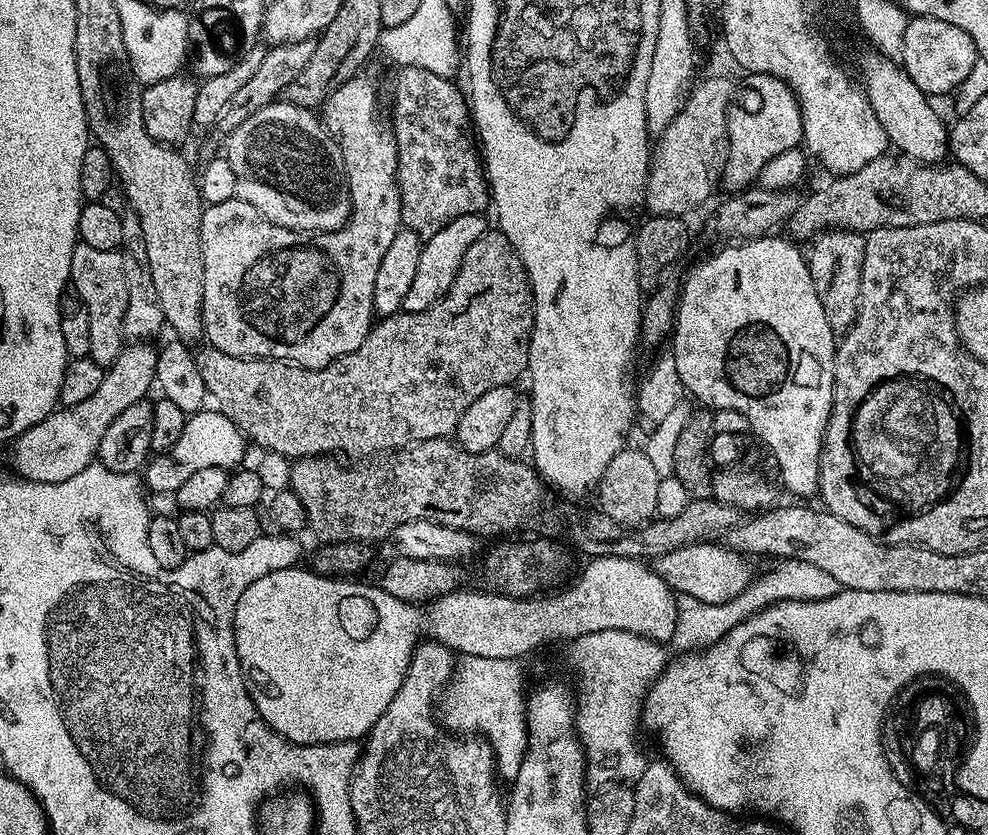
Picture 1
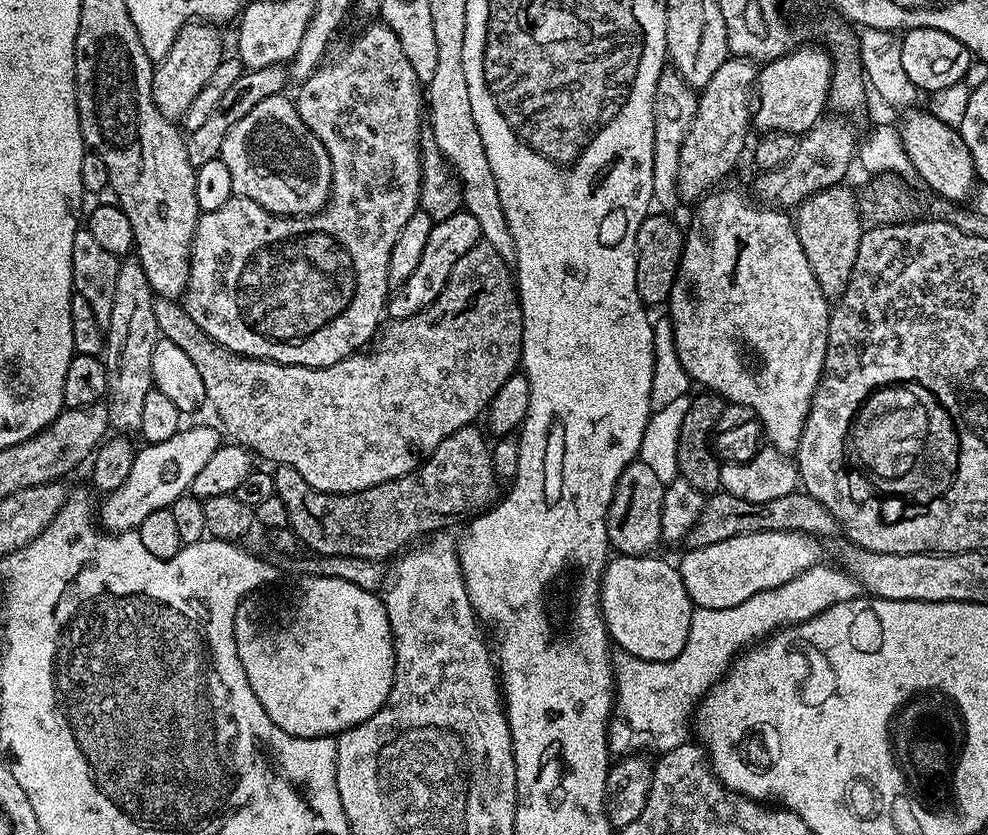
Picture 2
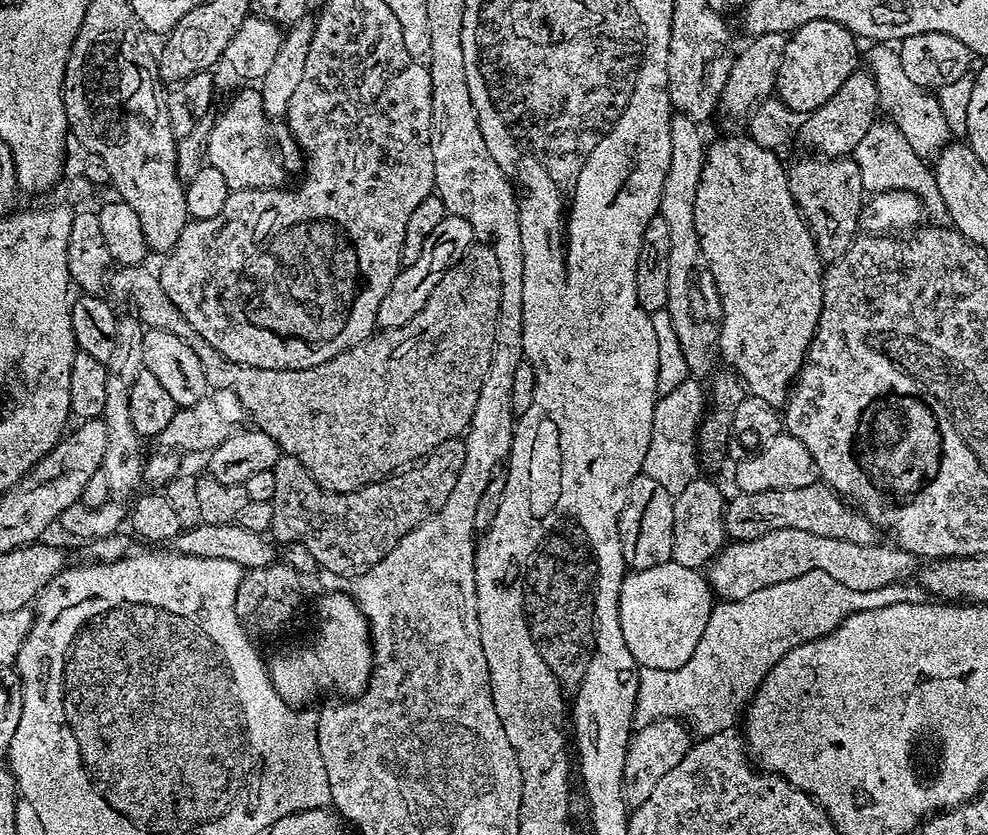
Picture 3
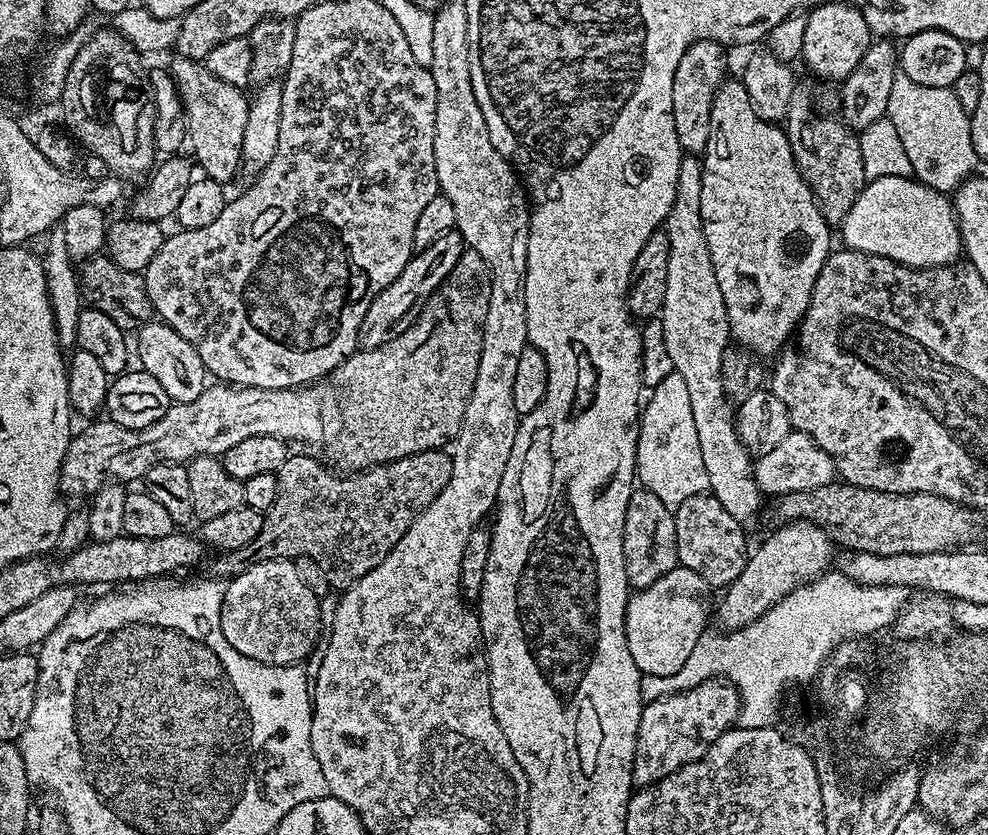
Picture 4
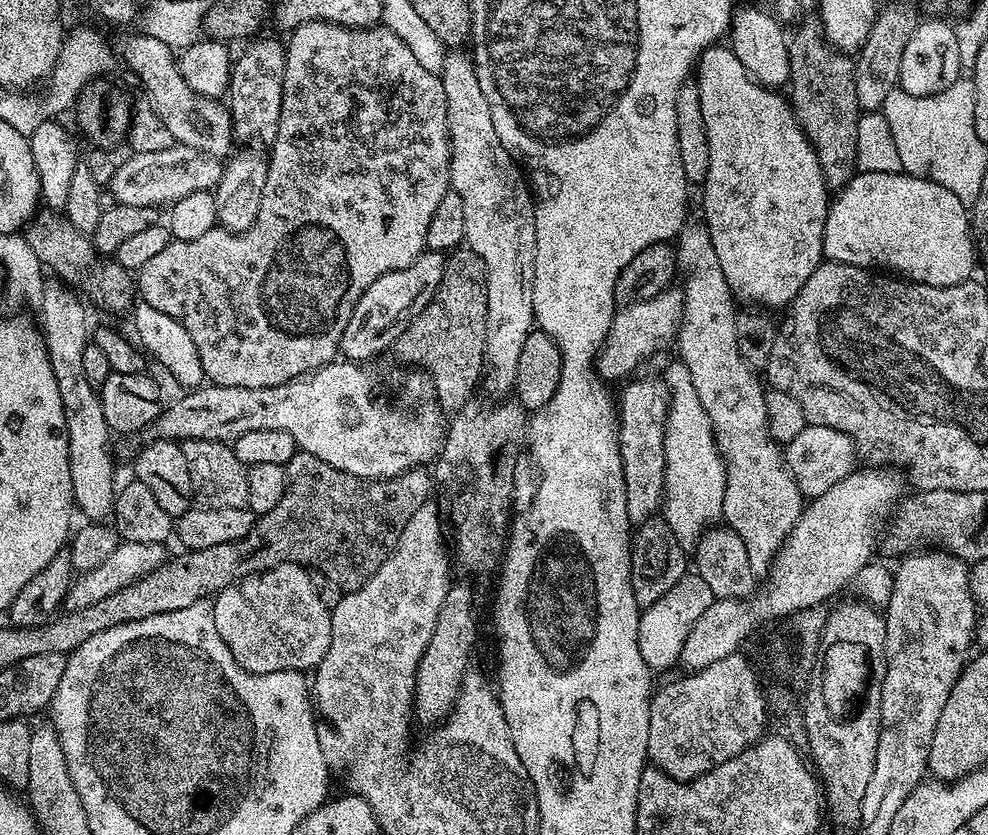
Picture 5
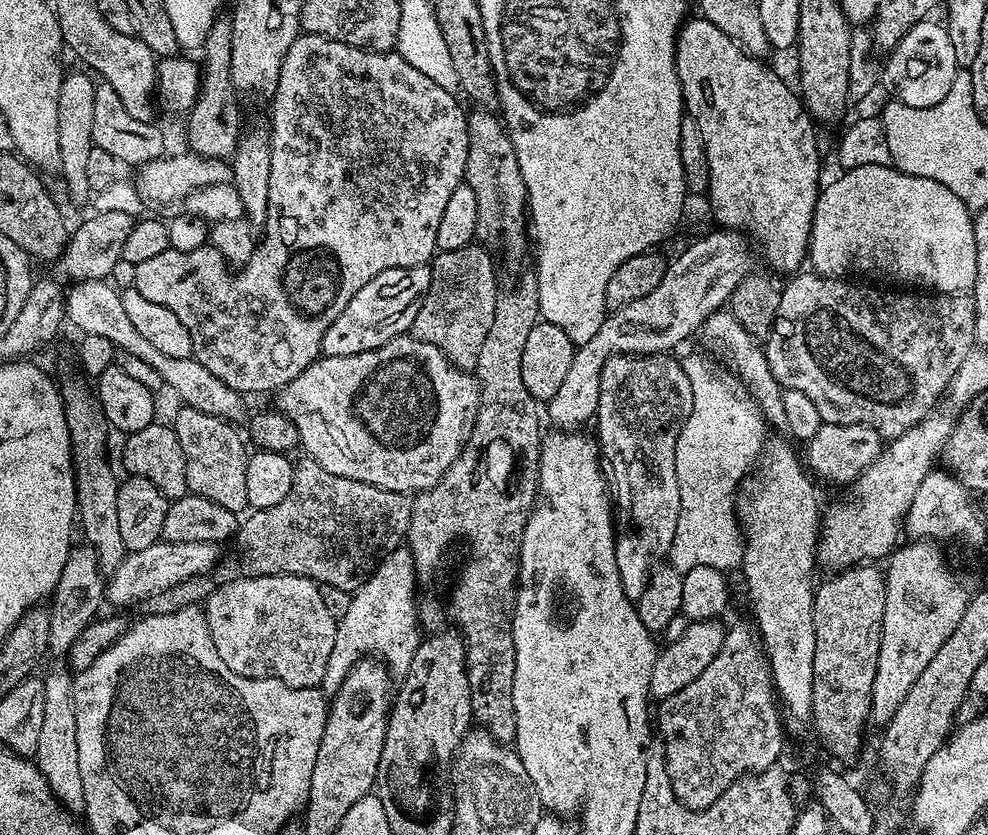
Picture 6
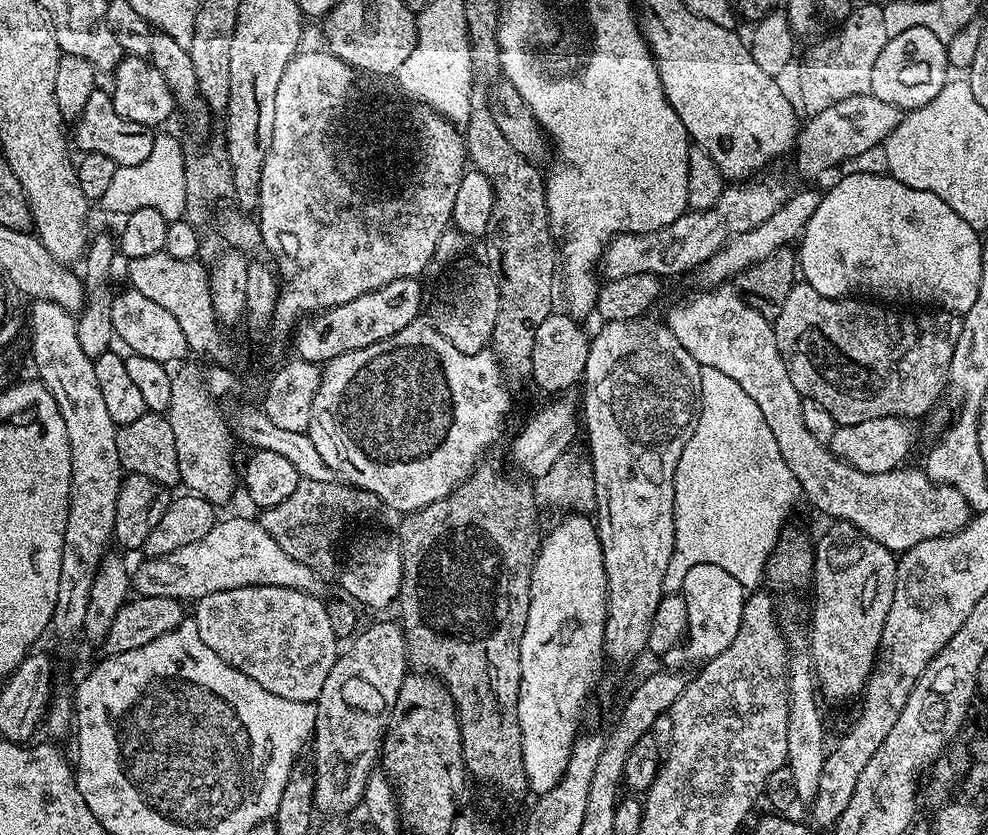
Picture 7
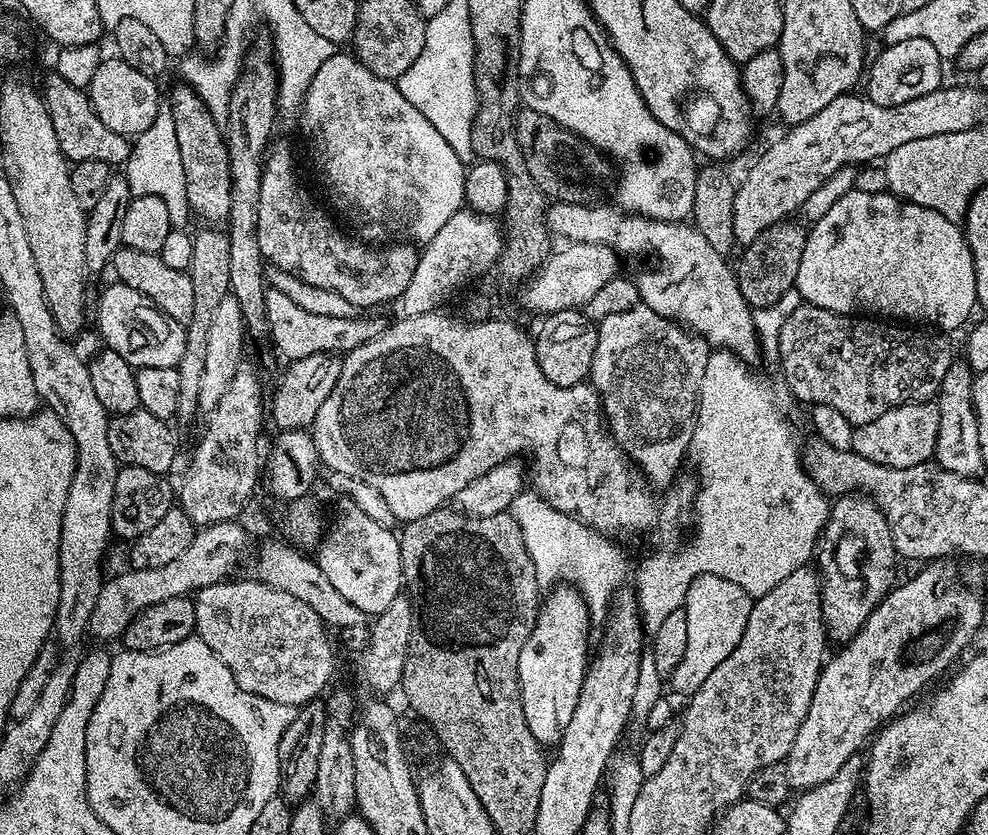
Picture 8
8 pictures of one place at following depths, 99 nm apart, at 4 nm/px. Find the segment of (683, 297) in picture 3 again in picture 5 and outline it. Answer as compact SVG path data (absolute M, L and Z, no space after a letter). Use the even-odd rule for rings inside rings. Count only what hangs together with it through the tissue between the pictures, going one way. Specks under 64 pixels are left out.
M696 222L685 223L684 229L680 231L678 239L675 241L674 247L676 249L676 262L679 271L682 273L682 280L684 276L684 284L682 283L682 291L684 294L684 318L680 322L680 330L676 334L674 341L674 348L677 348L678 358L686 366L686 370L690 370L690 382L694 382L694 390L698 390L698 400L702 402L702 406L706 410L706 414L712 423L712 433L716 436L716 445L720 451L720 457L724 459L724 469L726 470L726 494L722 502L722 510L724 515L722 517L723 523L727 527L732 528L738 534L738 538L742 538L742 542L746 545L746 554L750 557L750 570L758 578L764 578L768 575L769 569L774 564L777 554L783 545L784 540L794 530L795 523L798 522L800 513L804 511L806 503L805 496L798 490L798 482L794 482L794 478L788 469L788 463L784 460L784 454L781 445L776 443L776 439L770 434L768 429L768 415L766 414L766 398L764 397L766 388L760 380L757 373L749 366L742 354L738 350L738 330L736 329L736 314L738 311L737 301L732 295L730 286L726 282L726 278L722 274L722 266L718 266L718 254L714 254L714 242L710 242L710 234L708 229L704 227L703 223Z

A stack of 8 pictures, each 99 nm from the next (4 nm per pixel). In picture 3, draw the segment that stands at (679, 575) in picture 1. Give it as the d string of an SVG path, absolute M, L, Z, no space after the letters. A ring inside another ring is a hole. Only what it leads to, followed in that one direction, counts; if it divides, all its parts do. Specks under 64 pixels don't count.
M774 530L770 531L769 534L764 534L762 538L745 540L745 541L733 541L728 545L725 545L723 551L719 553L712 560L712 563L709 564L706 570L706 579L708 581L709 587L711 591L716 595L716 593L720 596L719 599L725 600L745 600L750 596L750 594L754 594L757 590L762 590L766 586L777 585L778 582L789 581L792 578L798 578L801 574L809 573L811 570L822 570L824 574L830 576L830 578L837 579L838 582L841 582L842 586L846 586L850 590L858 590L859 592L865 592L866 590L882 590L886 585L901 583L906 579L909 579L911 573L912 575L917 571L918 568L918 558L908 551L904 551L901 548L896 547L892 544L885 544L886 546L880 546L881 543L875 542L870 545L864 544L854 544L852 542L848 542L848 540L838 540L836 538L827 538L823 536L817 536L815 534L811 534L809 532L805 532L803 530Z

